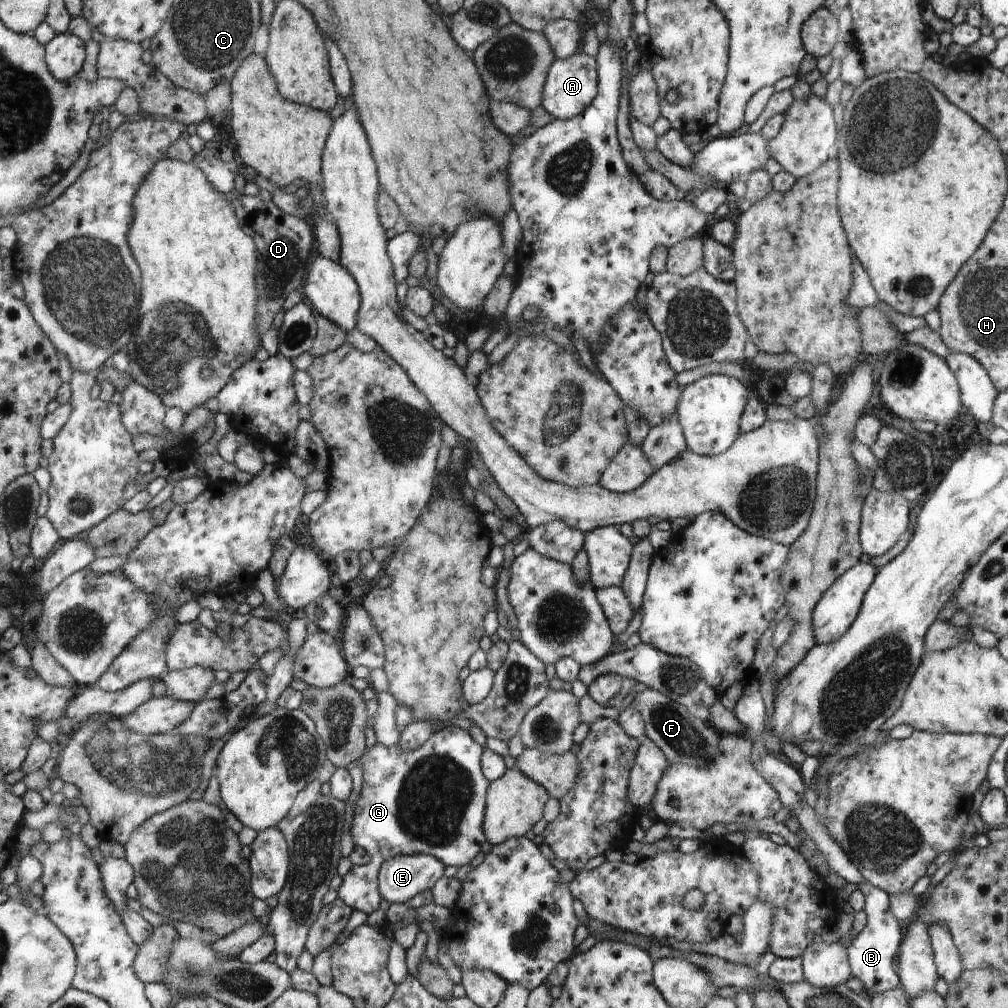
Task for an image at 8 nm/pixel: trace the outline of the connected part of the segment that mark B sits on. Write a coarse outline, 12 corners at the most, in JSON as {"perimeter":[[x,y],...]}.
{"perimeter":[[868,882],[867,922],[850,942],[852,974],[871,996],[892,990],[902,932],[889,893]]}

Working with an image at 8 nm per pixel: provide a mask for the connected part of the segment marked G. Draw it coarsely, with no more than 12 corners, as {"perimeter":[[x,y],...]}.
{"perimeter":[[456,725],[359,759],[338,898],[379,909],[379,868],[484,844],[482,745]]}

